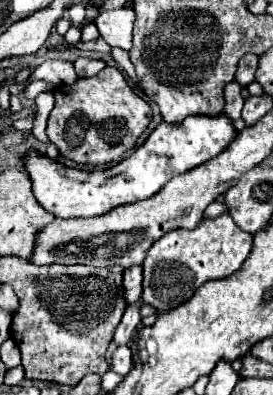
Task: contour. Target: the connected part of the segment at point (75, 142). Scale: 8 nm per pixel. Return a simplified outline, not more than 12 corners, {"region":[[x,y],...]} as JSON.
{"region":[[118,68],[56,86],[64,158],[122,160],[152,120]]}

